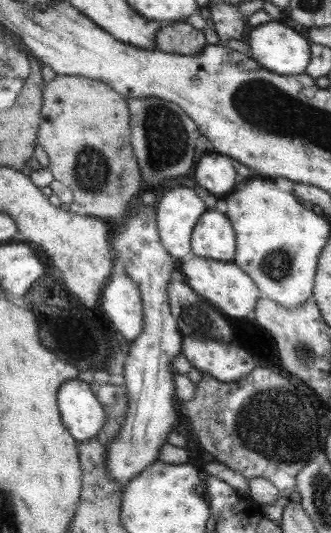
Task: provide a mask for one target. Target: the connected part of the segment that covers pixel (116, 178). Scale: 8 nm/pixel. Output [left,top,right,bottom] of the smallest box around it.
[37,76,143,220]

